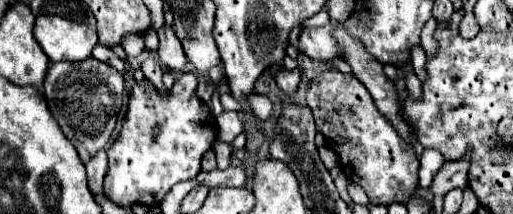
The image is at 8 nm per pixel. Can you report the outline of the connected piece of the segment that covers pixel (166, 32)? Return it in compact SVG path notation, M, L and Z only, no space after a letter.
M173 27L167 29L157 29L159 35L159 51L157 57L161 61L161 65L173 73L181 73L187 69L187 55L179 43L179 39L175 37Z

